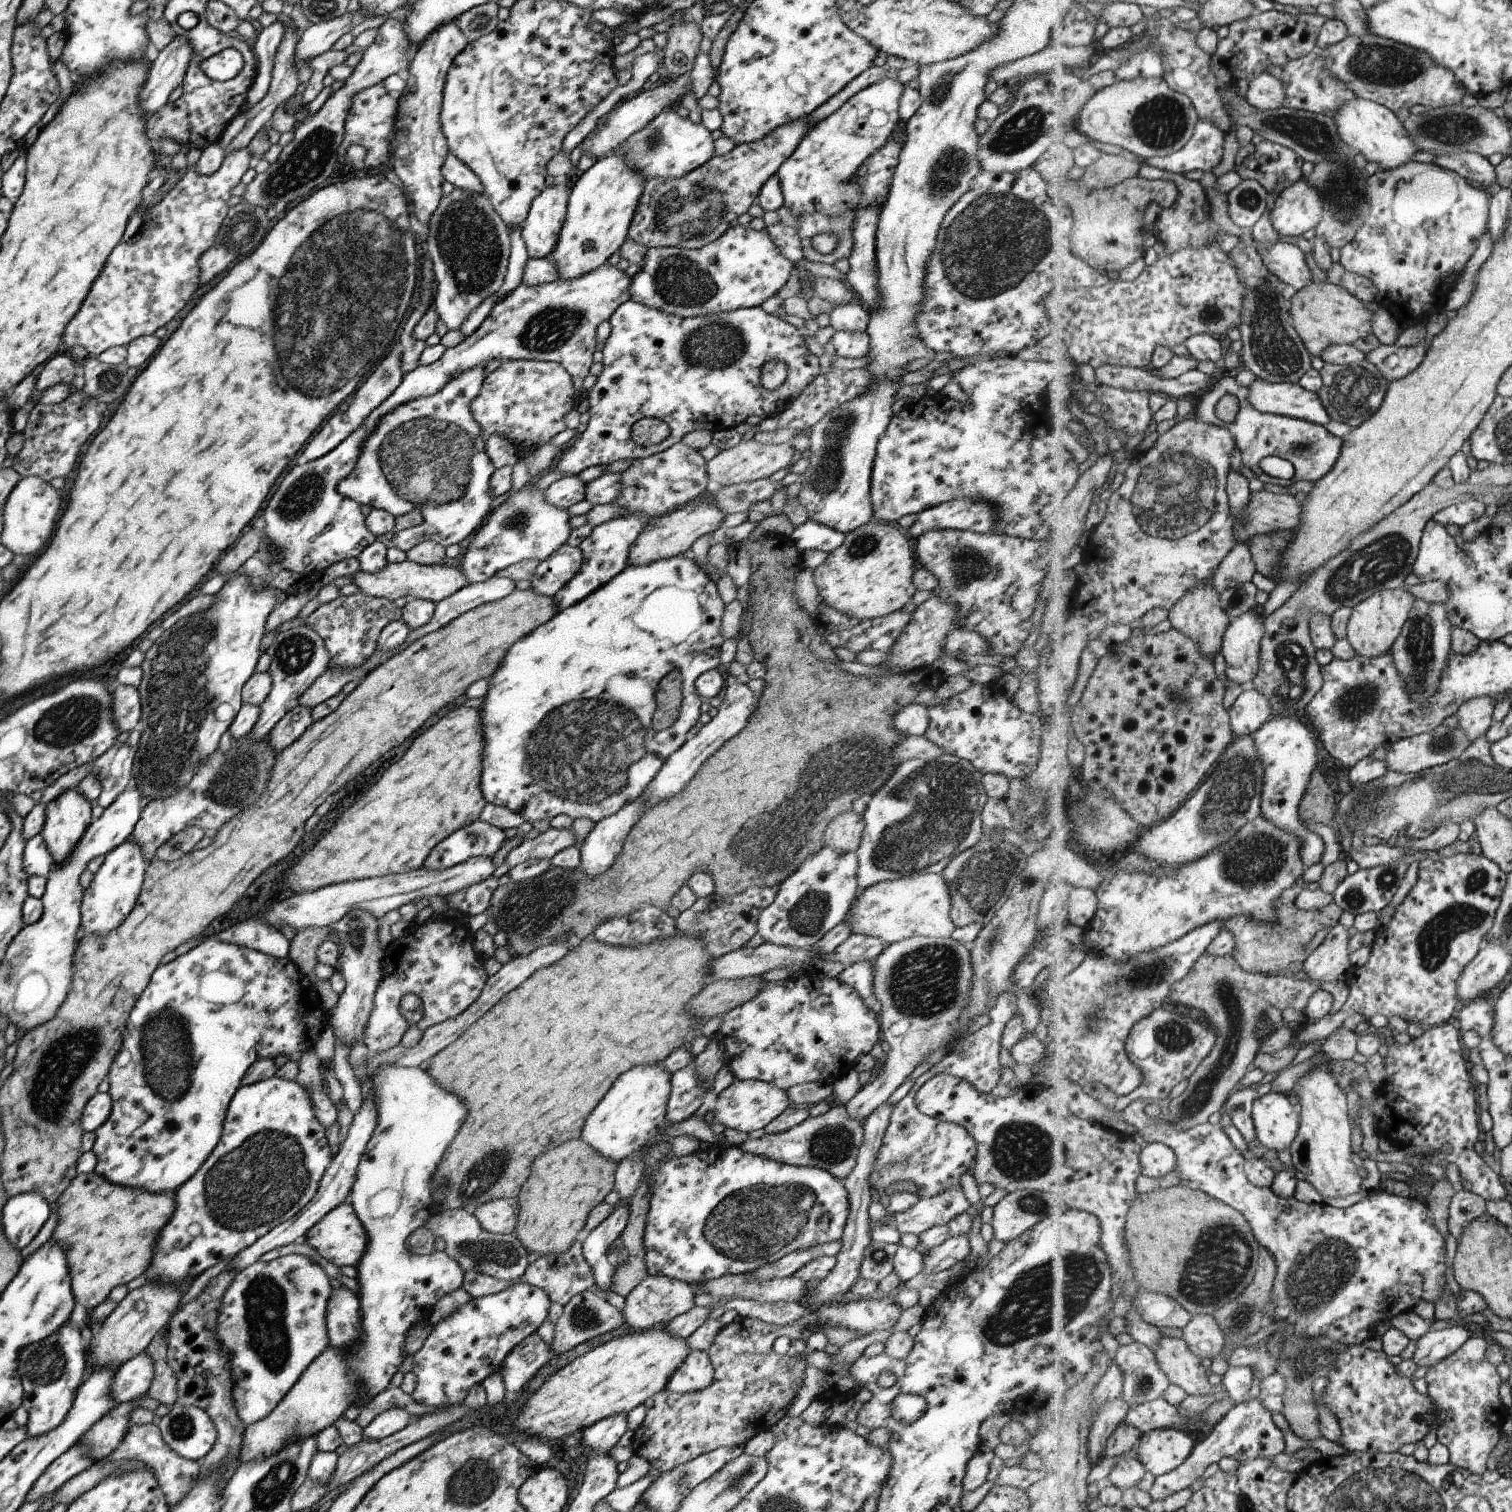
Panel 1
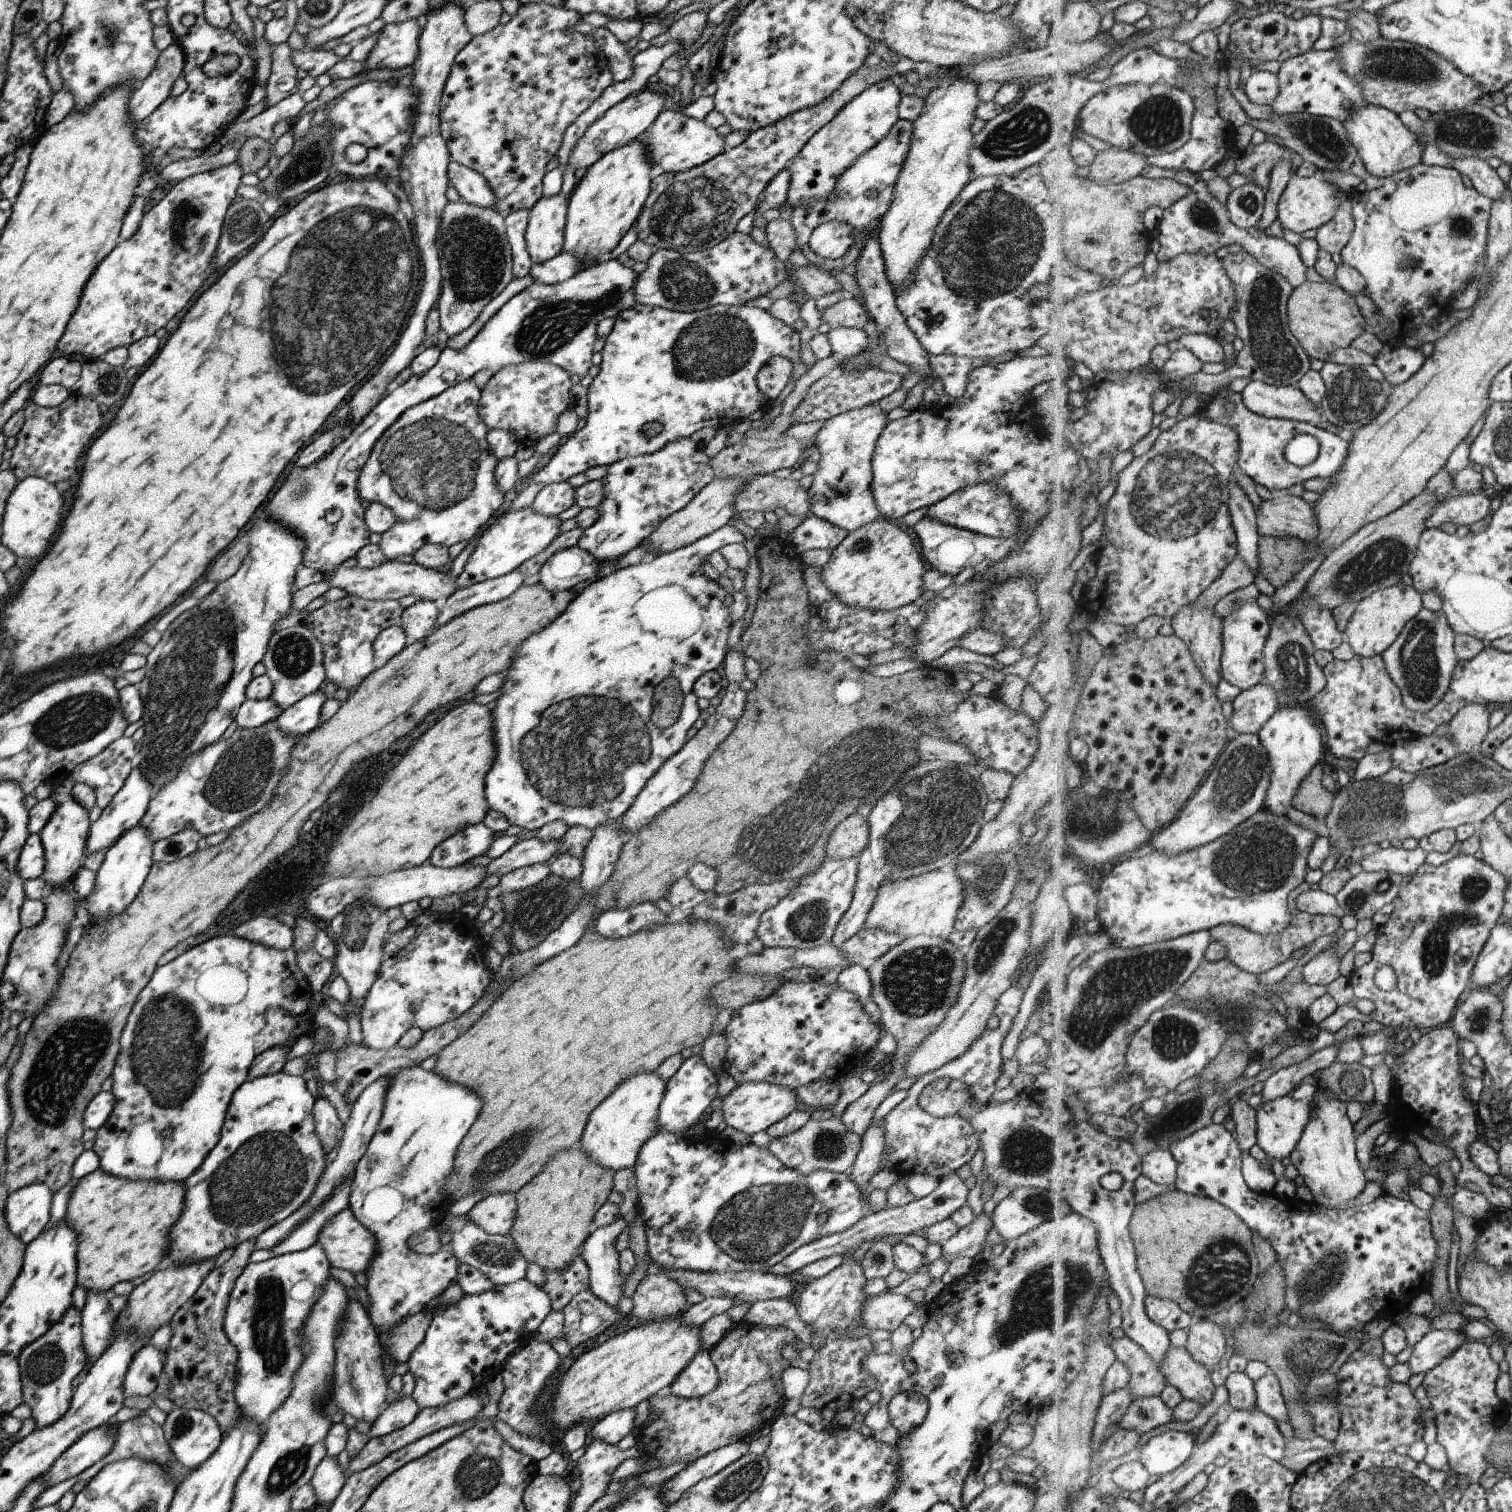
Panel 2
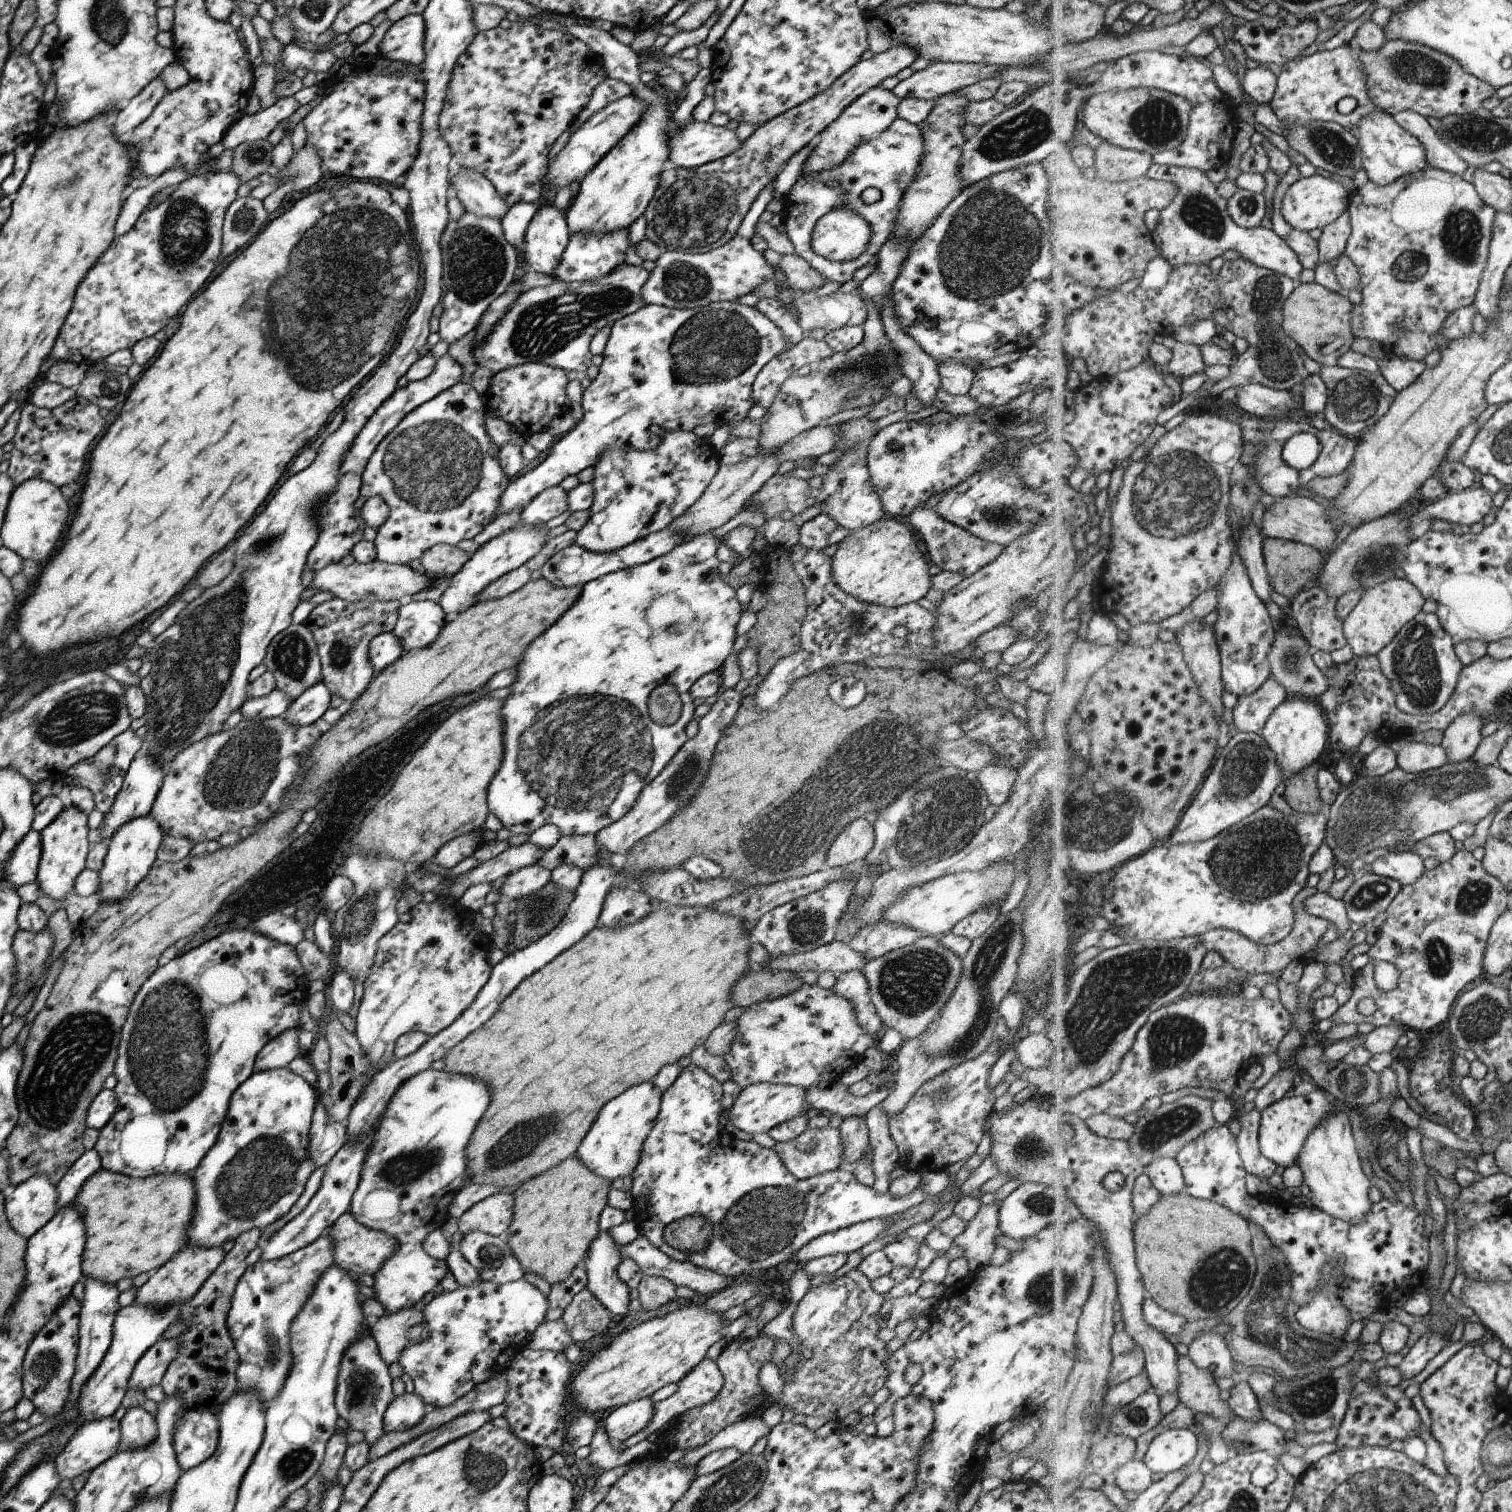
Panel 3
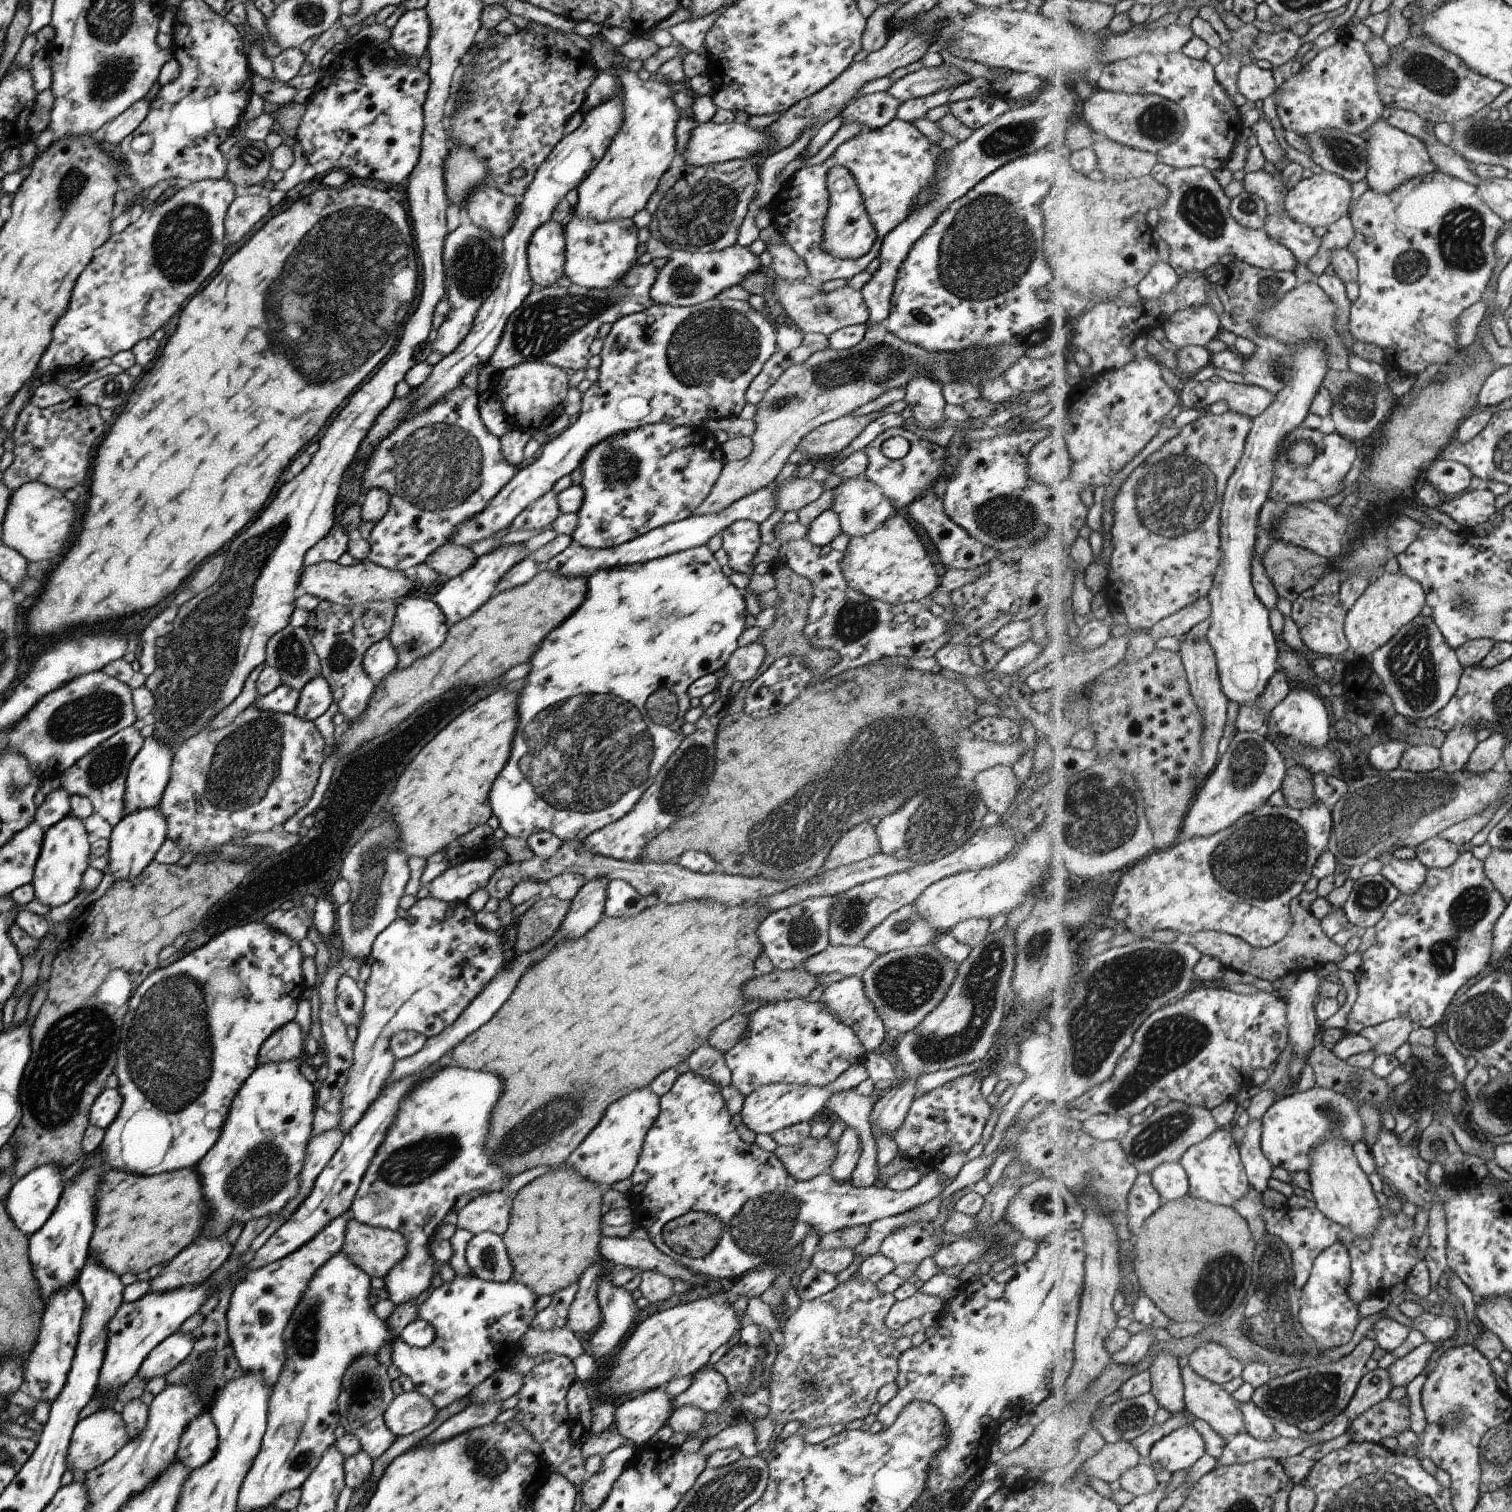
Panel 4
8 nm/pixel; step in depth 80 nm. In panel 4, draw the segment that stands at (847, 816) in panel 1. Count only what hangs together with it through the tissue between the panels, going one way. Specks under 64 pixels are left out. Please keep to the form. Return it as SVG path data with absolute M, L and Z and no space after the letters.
M861 821L851 825L850 829L832 845L820 870L847 866L877 853L879 846L875 829L867 821Z

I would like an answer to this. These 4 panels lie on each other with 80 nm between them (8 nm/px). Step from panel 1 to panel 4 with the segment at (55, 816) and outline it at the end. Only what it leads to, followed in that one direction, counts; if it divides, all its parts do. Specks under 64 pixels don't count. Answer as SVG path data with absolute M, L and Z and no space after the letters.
M67 814L53 826L46 828L30 882L34 898L51 908L71 900L78 893L81 875L88 867L89 849L90 843L84 821L76 816Z

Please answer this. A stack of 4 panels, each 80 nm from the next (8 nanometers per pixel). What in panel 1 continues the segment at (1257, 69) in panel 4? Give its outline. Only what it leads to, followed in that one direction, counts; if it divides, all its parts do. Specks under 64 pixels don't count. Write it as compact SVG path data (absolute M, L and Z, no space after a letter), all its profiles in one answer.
M1263 73L1249 82L1246 98L1260 111L1280 109L1287 98L1285 83L1269 73Z

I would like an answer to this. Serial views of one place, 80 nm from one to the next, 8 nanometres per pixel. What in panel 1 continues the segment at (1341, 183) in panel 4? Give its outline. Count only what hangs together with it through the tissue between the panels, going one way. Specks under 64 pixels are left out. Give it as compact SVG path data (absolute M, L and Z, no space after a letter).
M1305 178L1300 181L1288 182L1283 192L1279 194L1274 207L1272 208L1272 223L1275 230L1285 238L1293 238L1293 236L1303 236L1305 232L1317 228L1317 225L1324 220L1325 204L1323 204L1323 196L1317 188L1313 188L1313 184L1309 184Z

